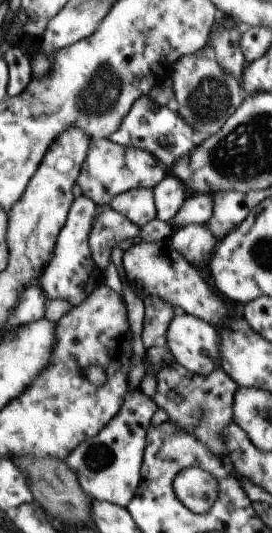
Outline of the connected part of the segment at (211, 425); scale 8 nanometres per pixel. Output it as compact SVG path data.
M157 341L155 345L152 345L148 350L145 351L145 362L148 364L148 366L150 366L150 369L152 369L152 372L154 372L154 375L156 376L156 391L154 391L154 395L152 395L152 398L150 398L155 404L155 407L166 413L168 422L171 422L180 428L178 430L190 433L199 443L202 443L202 445L205 446L205 449L213 457L220 459L221 463L223 463L222 458L225 457L225 444L223 443L223 436L221 434L222 431L231 423L233 396L238 389L238 387L234 384L234 381L230 379L230 377L226 375L226 373L220 367L215 368L215 371L212 371L209 375L206 376L191 375L184 367L181 367L178 363L176 363L176 361L171 357L171 354L166 347L166 343L162 341Z

